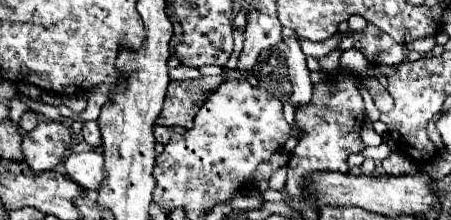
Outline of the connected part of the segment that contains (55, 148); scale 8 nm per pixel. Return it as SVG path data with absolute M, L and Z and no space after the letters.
M40 120L34 130L24 134L24 162L34 170L52 170L66 158L72 128L66 122Z

